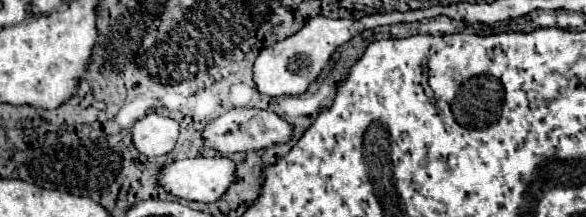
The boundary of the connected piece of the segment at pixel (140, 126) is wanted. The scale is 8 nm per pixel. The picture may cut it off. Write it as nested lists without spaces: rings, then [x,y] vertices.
[[[148,114],[134,124],[132,138],[142,154],[150,158],[164,156],[174,148],[178,140],[178,122],[160,114]]]

